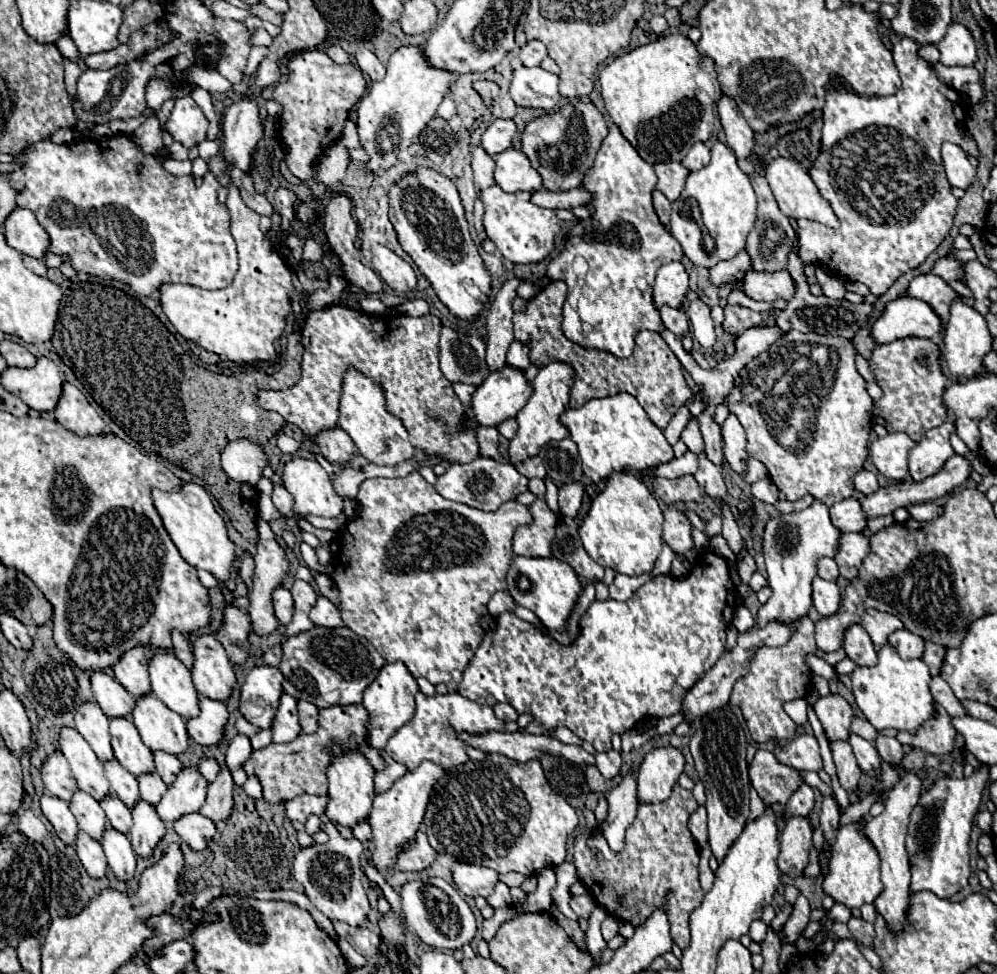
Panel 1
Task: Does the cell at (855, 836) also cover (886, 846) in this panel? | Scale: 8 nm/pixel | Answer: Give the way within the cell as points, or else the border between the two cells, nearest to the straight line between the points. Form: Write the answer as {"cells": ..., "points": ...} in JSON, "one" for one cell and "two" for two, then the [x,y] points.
{"cells":"two","points":[[866,820],[867,838],[875,845],[881,859],[880,877],[884,886],[881,894],[872,903]]}

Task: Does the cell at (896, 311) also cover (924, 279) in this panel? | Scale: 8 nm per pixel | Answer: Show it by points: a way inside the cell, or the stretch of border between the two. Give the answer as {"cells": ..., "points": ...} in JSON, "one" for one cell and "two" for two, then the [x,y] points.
{"cells":"two","points":[[906,295],[928,302],[933,307],[933,310],[936,310],[936,313],[941,317],[941,320],[945,322]]}

